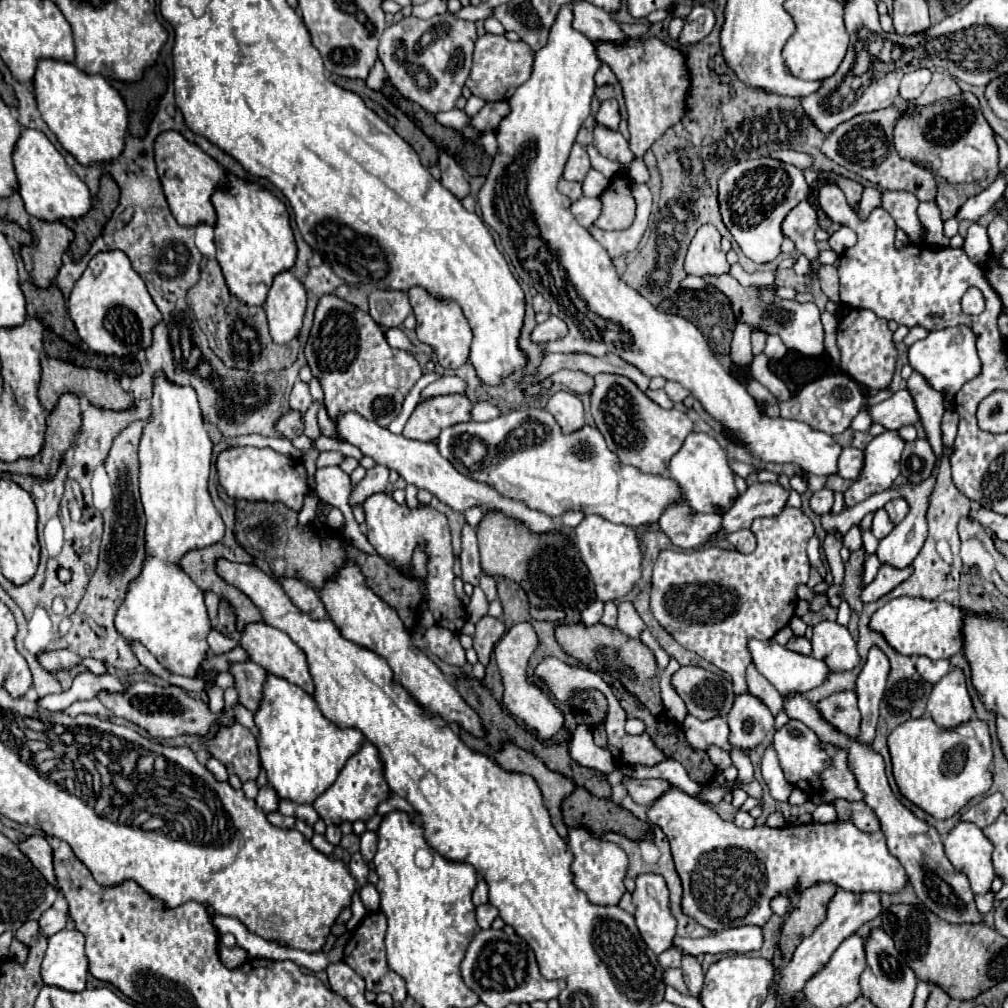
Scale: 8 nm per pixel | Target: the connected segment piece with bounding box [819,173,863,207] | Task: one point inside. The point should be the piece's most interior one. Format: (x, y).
(852, 189)

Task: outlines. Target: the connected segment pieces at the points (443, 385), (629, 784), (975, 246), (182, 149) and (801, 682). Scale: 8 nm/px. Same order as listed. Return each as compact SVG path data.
M445 375L441 377L439 381L427 385L423 391L421 391L421 397L419 397L419 403L423 401L429 401L431 397L441 397L441 395L455 395L455 393L465 393L467 391L467 381L457 377L457 375Z
M623 777L621 785L625 791L631 795L631 799L639 805L649 807L661 793L669 789L667 781L663 779L633 779L633 777Z
M973 223L967 231L965 237L965 245L963 245L965 253L971 257L973 263L983 265L987 261L989 255L989 237L987 237L987 229L979 223Z
M167 131L159 133L155 139L155 163L157 163L157 173L163 183L165 199L169 203L169 209L173 217L179 221L179 225L191 227L199 223L215 225L215 209L211 205L211 193L225 185L225 169L219 167L215 159L211 159L199 145L187 141L181 133Z
M753 639L749 641L749 651L751 651L753 663L759 669L759 673L763 673L781 695L783 693L807 693L823 685L827 675L831 673L831 669L827 669L827 663L823 659L815 659L813 655L801 655L801 653L789 651L787 647L777 645L773 639L771 641Z

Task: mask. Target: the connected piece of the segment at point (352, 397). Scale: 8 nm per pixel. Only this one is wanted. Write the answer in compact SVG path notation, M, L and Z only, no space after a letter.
M333 293L323 295L315 309L315 323L305 345L305 357L313 375L321 381L331 419L345 411L357 411L381 427L387 427L399 415L405 393L423 375L411 353L387 345L383 331L369 313Z

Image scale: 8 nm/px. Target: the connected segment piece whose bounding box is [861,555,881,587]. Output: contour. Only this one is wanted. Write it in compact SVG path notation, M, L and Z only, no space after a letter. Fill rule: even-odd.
M865 555L865 573L863 573L863 579L861 579L861 587L869 585L873 579L875 579L875 573L879 571L879 559L875 555Z

